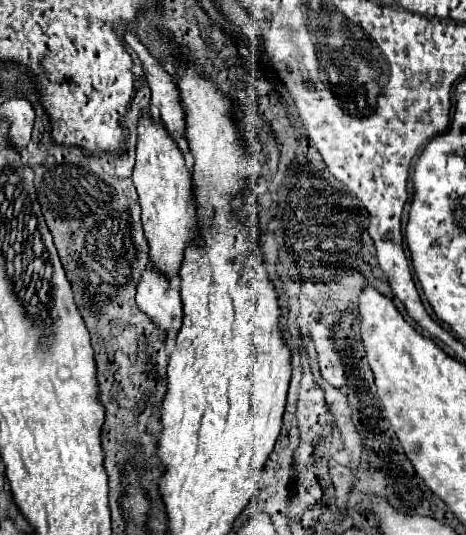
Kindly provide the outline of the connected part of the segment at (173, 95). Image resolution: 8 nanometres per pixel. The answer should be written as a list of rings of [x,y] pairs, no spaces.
[[[124,34],[126,42],[136,50],[144,64],[144,74],[148,80],[148,86],[152,90],[152,106],[160,114],[162,126],[168,130],[168,134],[176,140],[176,144],[182,144],[184,140],[184,110],[180,106],[180,92],[176,84],[172,82],[170,74],[164,72],[164,68],[154,60],[154,56],[146,50],[142,42],[134,34]]]

